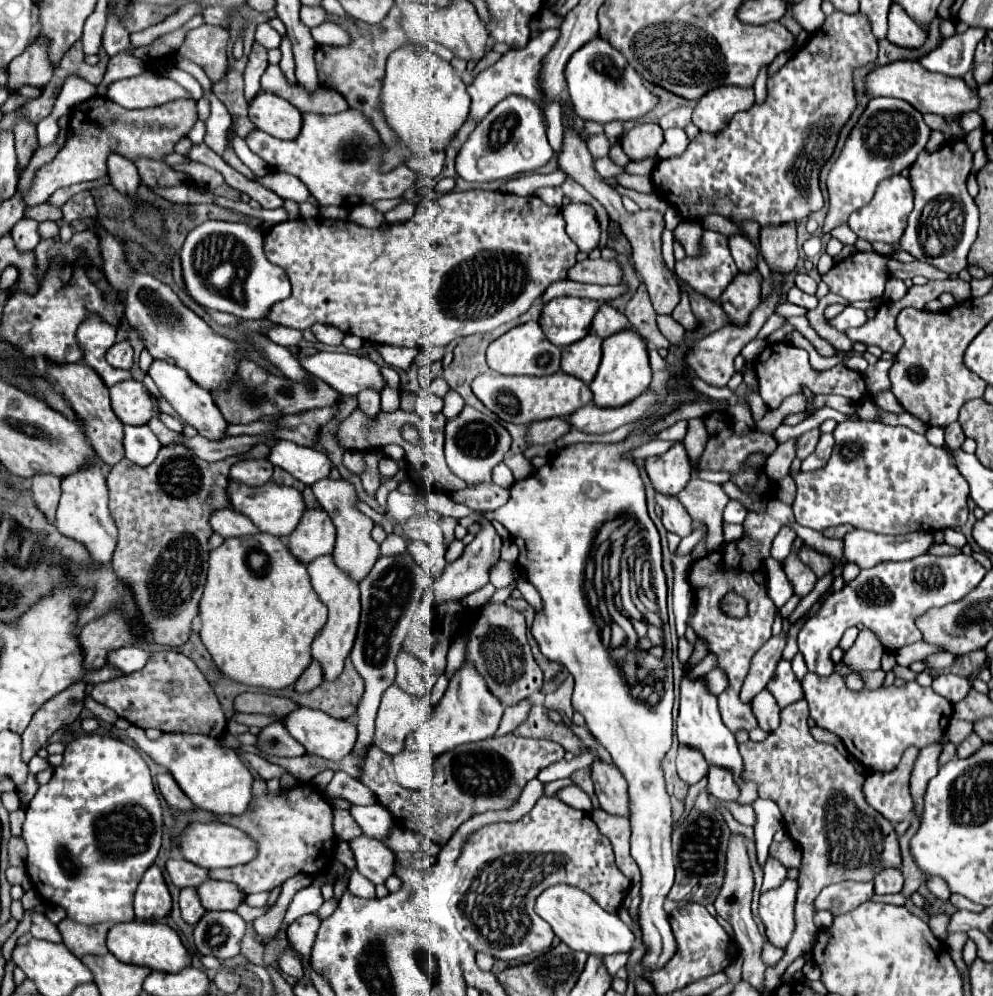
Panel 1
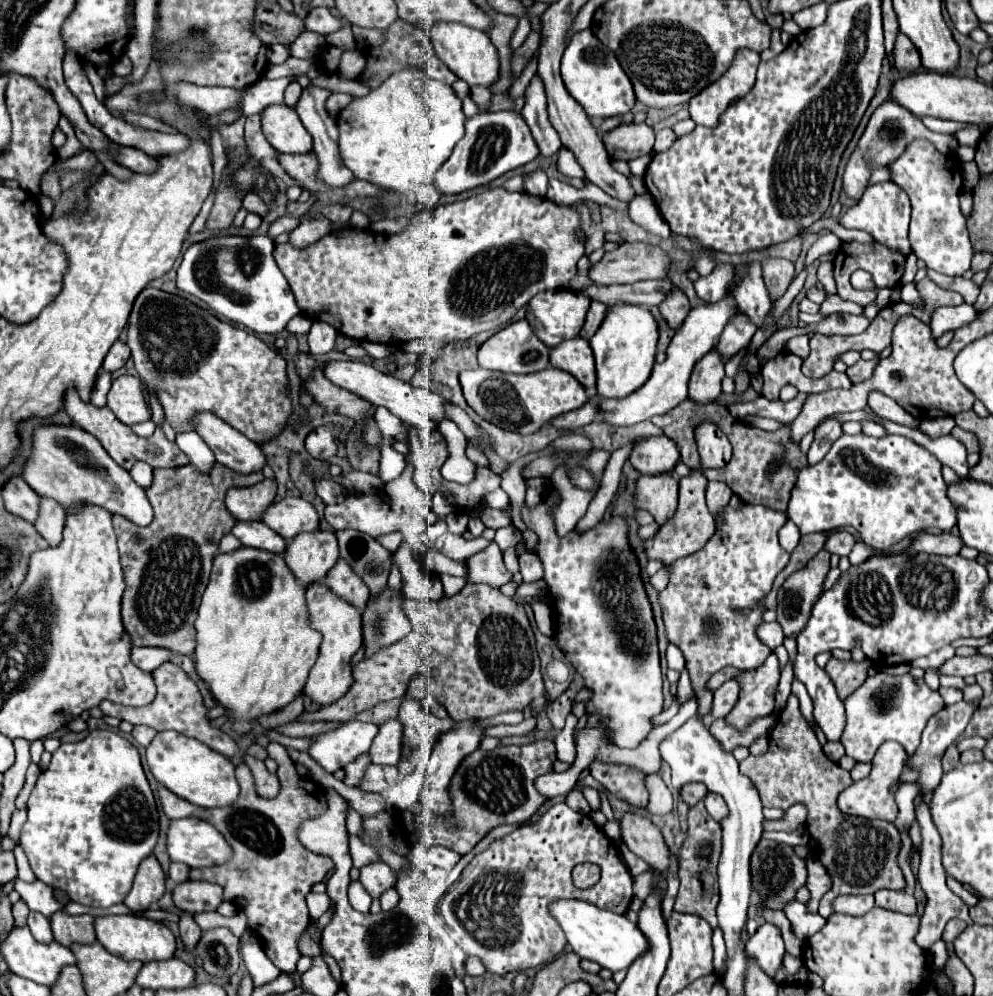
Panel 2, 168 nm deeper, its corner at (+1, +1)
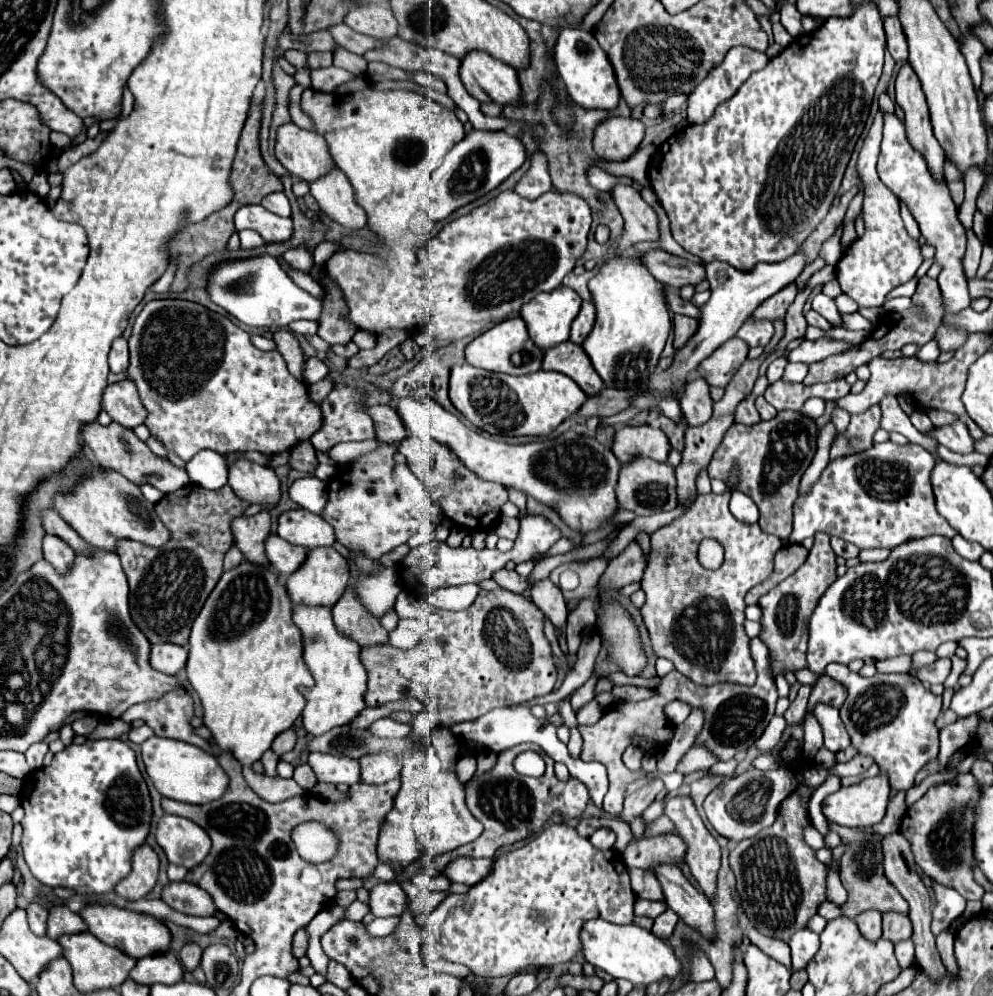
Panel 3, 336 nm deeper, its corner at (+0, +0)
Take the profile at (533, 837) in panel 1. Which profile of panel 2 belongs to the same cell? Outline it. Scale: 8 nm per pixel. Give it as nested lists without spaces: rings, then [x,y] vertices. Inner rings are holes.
[[[556,802],[542,814],[536,824],[526,824],[494,842],[482,854],[476,854],[472,862],[462,870],[462,876],[454,882],[452,890],[442,898],[438,910],[444,922],[458,936],[460,948],[468,956],[476,956],[482,960],[484,968],[492,974],[508,974],[514,970],[528,970],[536,966],[544,966],[552,962],[566,948],[566,936],[556,924],[554,916],[548,910],[548,904],[554,898],[574,898],[596,904],[598,908],[624,914],[632,902],[632,876],[626,866],[620,862],[618,844],[614,844],[604,832],[592,822],[588,814],[574,812],[566,802]],[[590,862],[600,866],[600,882],[596,882],[590,890],[580,890],[572,882],[572,868],[576,864]]]

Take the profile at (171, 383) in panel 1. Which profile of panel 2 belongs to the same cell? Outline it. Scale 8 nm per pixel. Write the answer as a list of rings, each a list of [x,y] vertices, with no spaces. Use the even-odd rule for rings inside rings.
[[[210,412],[196,416],[196,432],[216,454],[216,460],[238,474],[260,472],[266,466],[266,456],[244,434]]]

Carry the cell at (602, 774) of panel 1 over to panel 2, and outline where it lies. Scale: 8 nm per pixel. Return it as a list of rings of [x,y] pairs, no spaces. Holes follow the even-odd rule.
[[[628,814],[620,820],[624,844],[640,856],[652,870],[668,876],[670,872],[670,848],[666,846],[662,832],[644,816]]]

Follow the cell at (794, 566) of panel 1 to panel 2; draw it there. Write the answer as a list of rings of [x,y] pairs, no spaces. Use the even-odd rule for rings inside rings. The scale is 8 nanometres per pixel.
[[[823,548],[815,557],[813,557],[802,570],[794,572],[792,576],[786,578],[786,582],[778,590],[778,602],[776,602],[776,622],[782,626],[784,636],[796,638],[798,632],[806,628],[806,622],[810,618],[810,610],[816,604],[818,596],[822,594],[822,584],[826,580],[830,566],[831,554]]]

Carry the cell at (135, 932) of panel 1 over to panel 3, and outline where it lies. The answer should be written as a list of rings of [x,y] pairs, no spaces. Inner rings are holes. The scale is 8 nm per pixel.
[[[89,905],[89,907],[83,907],[79,911],[79,915],[87,923],[89,933],[93,933],[99,941],[103,941],[107,945],[121,949],[123,953],[127,953],[133,959],[167,953],[171,947],[171,933],[169,933],[167,925],[151,915],[127,911],[127,909],[121,909],[115,905]]]

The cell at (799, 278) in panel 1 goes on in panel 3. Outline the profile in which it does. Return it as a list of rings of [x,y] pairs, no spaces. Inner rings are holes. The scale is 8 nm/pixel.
[[[823,293],[815,295],[815,297],[813,297],[813,309],[815,309],[819,315],[823,315],[827,321],[831,321],[835,327],[841,325],[839,311],[837,311],[835,301],[833,301],[831,297],[827,297],[827,295],[823,295]]]

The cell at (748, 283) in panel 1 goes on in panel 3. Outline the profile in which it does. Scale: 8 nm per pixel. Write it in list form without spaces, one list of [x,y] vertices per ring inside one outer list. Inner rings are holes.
[[[733,337],[725,341],[717,351],[713,351],[711,357],[707,357],[699,365],[699,373],[709,381],[709,385],[727,387],[735,371],[747,359],[747,353],[749,353],[749,345],[743,339]]]

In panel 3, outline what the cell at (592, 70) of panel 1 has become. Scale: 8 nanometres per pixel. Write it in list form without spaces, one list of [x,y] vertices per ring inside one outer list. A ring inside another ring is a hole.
[[[563,27],[559,31],[557,45],[553,49],[553,61],[575,105],[583,109],[605,109],[605,111],[611,111],[619,105],[621,89],[617,83],[617,75],[607,59],[607,53],[601,49],[591,31],[585,31],[581,27]]]

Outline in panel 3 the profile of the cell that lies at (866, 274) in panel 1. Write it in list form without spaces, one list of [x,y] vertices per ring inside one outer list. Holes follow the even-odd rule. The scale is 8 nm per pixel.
[[[883,109],[877,111],[875,121],[867,133],[867,139],[857,159],[857,173],[865,191],[865,203],[863,203],[865,235],[861,239],[855,239],[847,247],[847,251],[843,253],[843,257],[835,267],[841,291],[847,293],[859,307],[881,307],[885,303],[885,295],[891,289],[913,279],[915,271],[923,263],[923,257],[919,253],[921,243],[907,235],[903,221],[899,217],[899,199],[881,183],[875,171],[881,147],[881,131],[883,131]]]

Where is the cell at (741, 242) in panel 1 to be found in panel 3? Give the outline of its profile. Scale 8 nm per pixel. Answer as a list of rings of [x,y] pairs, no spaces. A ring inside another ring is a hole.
[[[751,315],[739,329],[737,337],[741,337],[743,341],[749,343],[749,347],[755,347],[755,345],[767,345],[769,339],[773,335],[773,323],[771,321],[761,321],[757,319],[755,315]]]

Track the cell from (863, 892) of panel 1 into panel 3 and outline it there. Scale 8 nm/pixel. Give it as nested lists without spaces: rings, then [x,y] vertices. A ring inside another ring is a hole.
[[[863,911],[861,915],[855,917],[857,927],[867,939],[877,939],[881,937],[881,913],[879,911]]]

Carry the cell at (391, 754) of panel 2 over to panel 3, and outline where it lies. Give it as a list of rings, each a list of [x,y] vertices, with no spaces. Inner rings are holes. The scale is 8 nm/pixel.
[[[381,751],[381,753],[371,753],[359,759],[361,763],[361,781],[363,783],[385,783],[391,779],[399,777],[401,763],[395,753]]]

